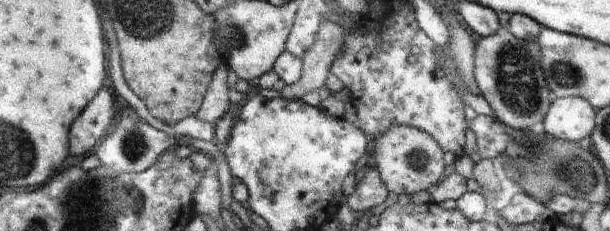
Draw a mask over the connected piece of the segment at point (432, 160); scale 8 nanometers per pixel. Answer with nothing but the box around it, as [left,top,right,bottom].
[368,126,443,194]

